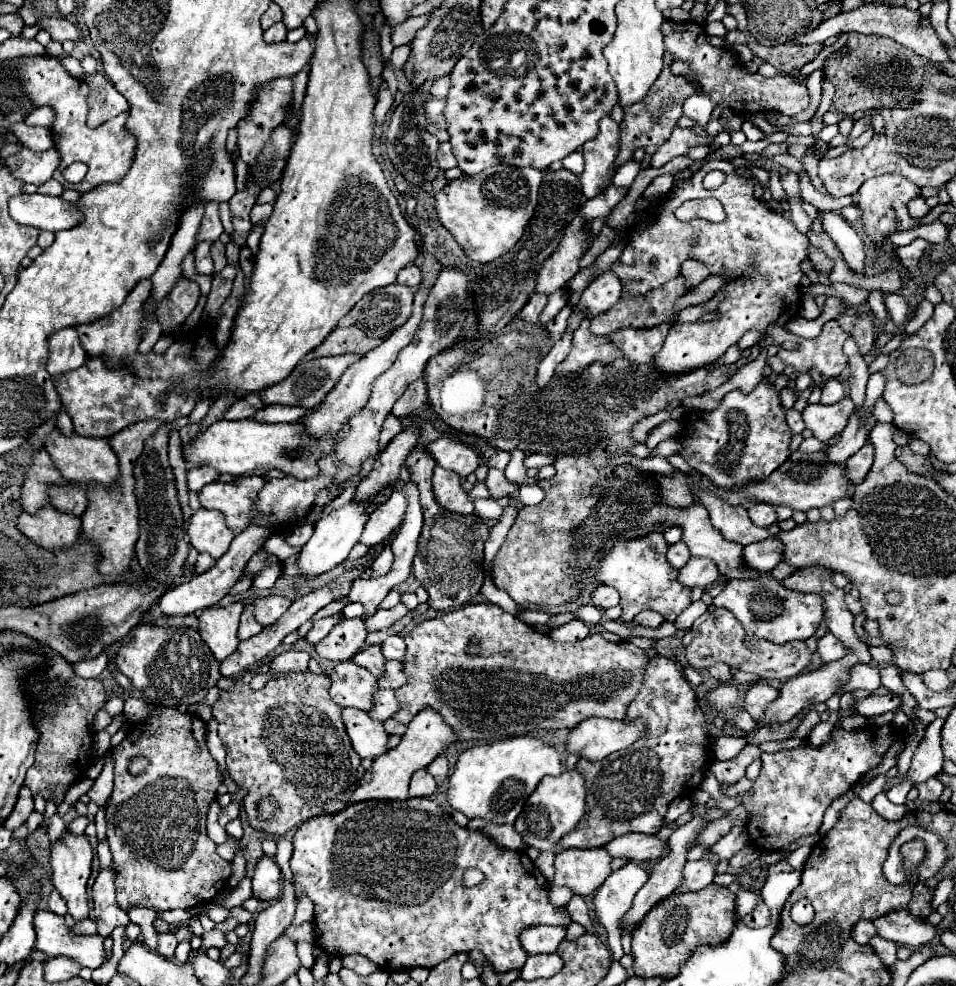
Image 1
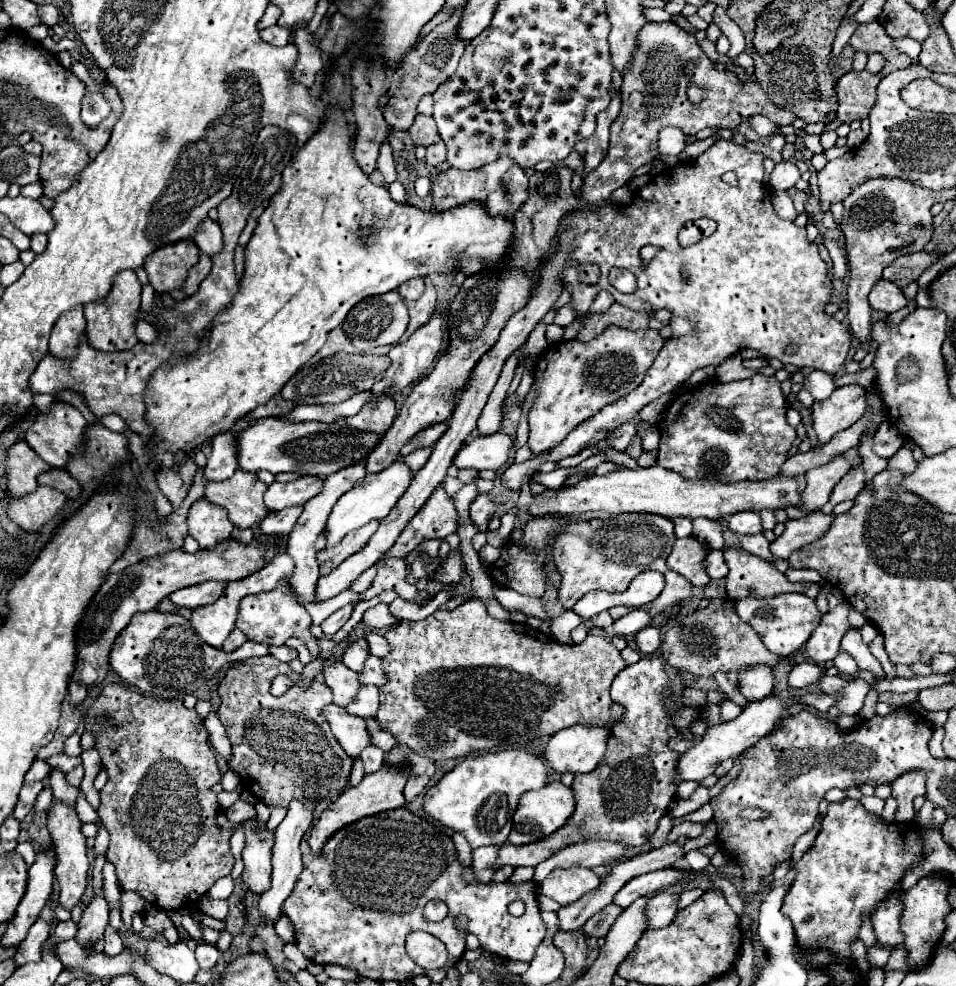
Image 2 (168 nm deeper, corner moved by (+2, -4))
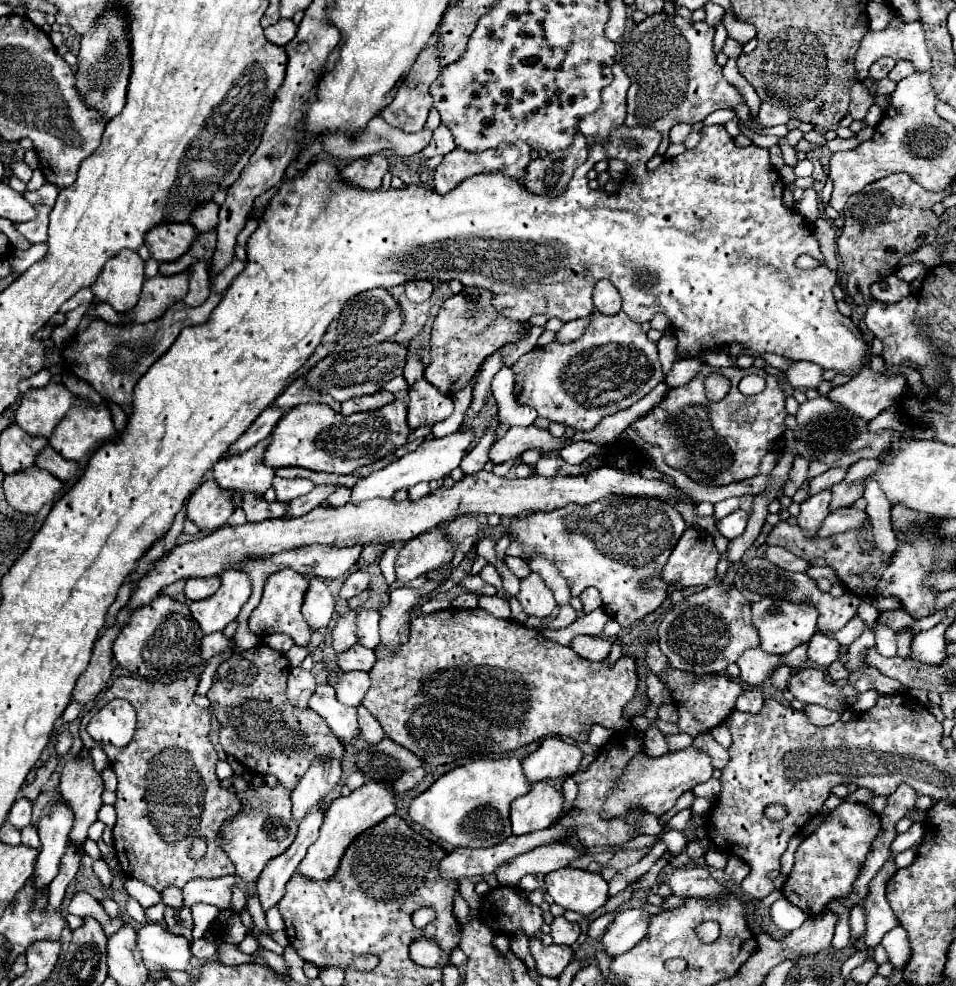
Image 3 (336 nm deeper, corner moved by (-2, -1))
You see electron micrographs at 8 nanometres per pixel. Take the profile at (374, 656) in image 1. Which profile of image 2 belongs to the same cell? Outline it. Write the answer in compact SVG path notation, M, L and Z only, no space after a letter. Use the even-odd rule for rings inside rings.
M356 638L356 640L350 642L348 648L344 650L342 662L344 662L350 670L360 672L368 654L370 654L370 652L368 652L368 644L366 644L366 640L364 640L364 638Z

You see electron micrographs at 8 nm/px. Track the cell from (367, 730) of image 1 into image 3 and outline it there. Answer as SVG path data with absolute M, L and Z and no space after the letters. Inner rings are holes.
M318 685L314 695L308 701L308 707L312 711L316 711L326 723L328 727L336 733L336 737L346 745L354 745L354 741L358 739L358 715L356 715L356 707L346 707L336 699L336 693L330 685Z

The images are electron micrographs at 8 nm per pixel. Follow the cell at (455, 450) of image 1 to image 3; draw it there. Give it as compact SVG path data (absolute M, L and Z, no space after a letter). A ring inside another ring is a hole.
M534 425L530 427L510 427L504 437L496 439L490 447L490 461L494 465L506 463L510 459L520 459L520 455L528 449L544 449L544 451L556 451L562 449L566 439L552 437L550 431L538 429Z

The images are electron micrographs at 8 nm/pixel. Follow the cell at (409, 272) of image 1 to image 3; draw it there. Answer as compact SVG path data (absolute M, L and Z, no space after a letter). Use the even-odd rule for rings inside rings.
M414 279L414 281L408 281L404 287L406 287L406 297L408 297L410 301L414 301L414 303L426 301L426 299L432 295L432 291L434 291L432 283L426 281L426 279Z

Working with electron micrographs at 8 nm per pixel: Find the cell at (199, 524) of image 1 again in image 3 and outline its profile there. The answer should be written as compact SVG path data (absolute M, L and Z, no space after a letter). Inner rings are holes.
M206 481L200 485L186 503L188 519L198 525L202 531L214 531L228 523L228 517L234 513L234 505L228 497L228 491L222 491L216 481Z

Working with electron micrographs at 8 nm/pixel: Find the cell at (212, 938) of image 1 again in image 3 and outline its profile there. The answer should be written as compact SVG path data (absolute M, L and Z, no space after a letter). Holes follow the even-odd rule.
M168 887L168 889L162 891L162 901L164 901L168 907L172 907L172 909L176 911L176 915L178 915L178 923L180 923L182 903L178 903L178 901L182 901L182 891L180 891L178 887ZM176 905L178 905L178 909L176 909Z

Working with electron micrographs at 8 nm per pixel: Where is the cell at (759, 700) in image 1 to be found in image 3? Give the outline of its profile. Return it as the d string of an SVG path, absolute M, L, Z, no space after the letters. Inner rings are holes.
M748 649L740 657L740 661L736 661L736 665L740 667L740 679L750 687L764 685L764 681L772 675L778 663L780 663L778 655L770 655L762 649Z

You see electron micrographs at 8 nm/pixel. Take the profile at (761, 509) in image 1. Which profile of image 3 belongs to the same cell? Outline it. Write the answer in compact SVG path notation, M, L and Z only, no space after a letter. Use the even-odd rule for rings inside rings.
M738 509L734 513L730 513L728 517L724 517L720 523L718 523L718 531L726 537L726 539L734 539L738 535L744 533L746 529L746 523L748 523L748 513Z

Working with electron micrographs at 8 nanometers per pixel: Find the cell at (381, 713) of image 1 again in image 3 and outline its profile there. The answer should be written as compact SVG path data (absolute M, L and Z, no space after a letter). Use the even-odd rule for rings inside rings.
M344 673L344 681L340 681L340 685L336 687L336 697L344 705L360 707L368 689L370 689L368 673Z

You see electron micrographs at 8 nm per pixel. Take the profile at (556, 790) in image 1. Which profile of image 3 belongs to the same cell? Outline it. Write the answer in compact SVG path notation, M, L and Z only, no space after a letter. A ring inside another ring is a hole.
M538 781L532 789L512 803L512 833L524 835L548 829L562 815L564 795L548 781Z

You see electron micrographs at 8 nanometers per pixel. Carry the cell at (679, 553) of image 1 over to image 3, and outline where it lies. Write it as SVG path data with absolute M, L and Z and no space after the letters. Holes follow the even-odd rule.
M688 527L674 547L668 563L662 569L662 579L670 585L700 587L716 577L716 563L720 559L714 539L708 531Z

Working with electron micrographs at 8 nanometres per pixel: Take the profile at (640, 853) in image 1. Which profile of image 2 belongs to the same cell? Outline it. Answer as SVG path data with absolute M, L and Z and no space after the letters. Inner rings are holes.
M580 842L570 844L568 848L562 848L556 852L556 856L550 856L548 860L540 862L536 866L536 882L542 882L554 868L572 868L572 866L584 866L594 868L600 864L614 864L618 860L624 860L624 852L628 846L616 844L616 842Z

